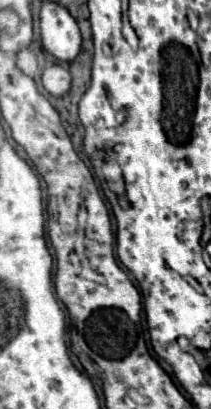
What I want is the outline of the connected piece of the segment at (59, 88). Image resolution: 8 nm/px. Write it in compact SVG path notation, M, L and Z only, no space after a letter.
M58 64L50 66L42 74L42 84L52 96L64 96L70 90L70 72Z

